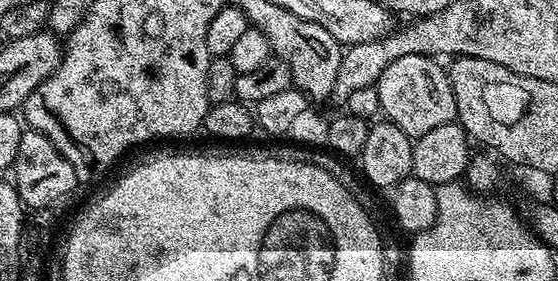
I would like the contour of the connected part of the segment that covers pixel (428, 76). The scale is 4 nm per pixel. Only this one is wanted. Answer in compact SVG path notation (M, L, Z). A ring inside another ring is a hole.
M405 54L405 58L397 58L379 76L377 85L381 98L381 112L392 124L396 124L409 137L420 136L436 126L445 126L456 119L455 99L451 89L451 77L448 69L439 65L438 59L421 54Z

